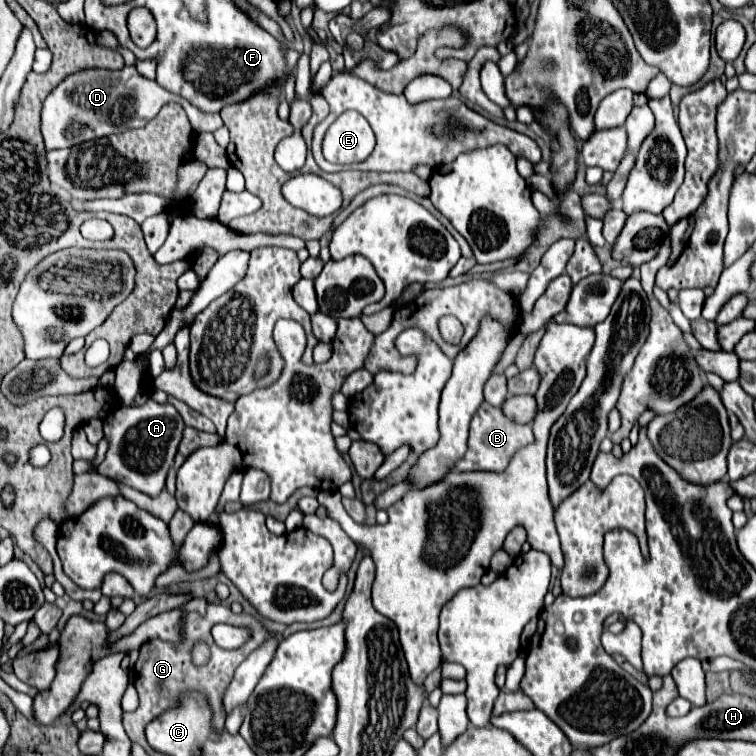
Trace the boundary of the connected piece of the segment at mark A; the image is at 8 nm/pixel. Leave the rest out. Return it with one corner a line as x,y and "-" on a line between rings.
148,399
144,405
118,407
104,419
104,435
110,441
110,449
106,459
98,465
98,473
120,479
150,497
158,497
166,487
166,475
174,463
184,427
180,413
170,403

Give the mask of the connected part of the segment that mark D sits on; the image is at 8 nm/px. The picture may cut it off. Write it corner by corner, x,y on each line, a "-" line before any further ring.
136,65
124,67
122,71
98,69
98,71
78,73
76,77
68,77
64,83
60,83
44,101
42,135
46,149
50,151
50,149
74,147
84,141
144,127
170,101
176,101
186,109
192,127
196,127
196,133
216,131
218,127
222,127
222,119
218,113
204,113
198,111
196,107
190,107
184,97
174,95
164,87
160,87
156,81
140,75

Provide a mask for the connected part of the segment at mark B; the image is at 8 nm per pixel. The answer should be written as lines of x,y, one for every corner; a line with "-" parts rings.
482,403
478,407
478,413
474,413
470,423
470,439
468,439
468,451
466,457
456,463
454,469
458,471
504,471
514,457
514,453
526,445
534,443
532,425
520,425
514,423
504,415
500,407
492,407
490,403

